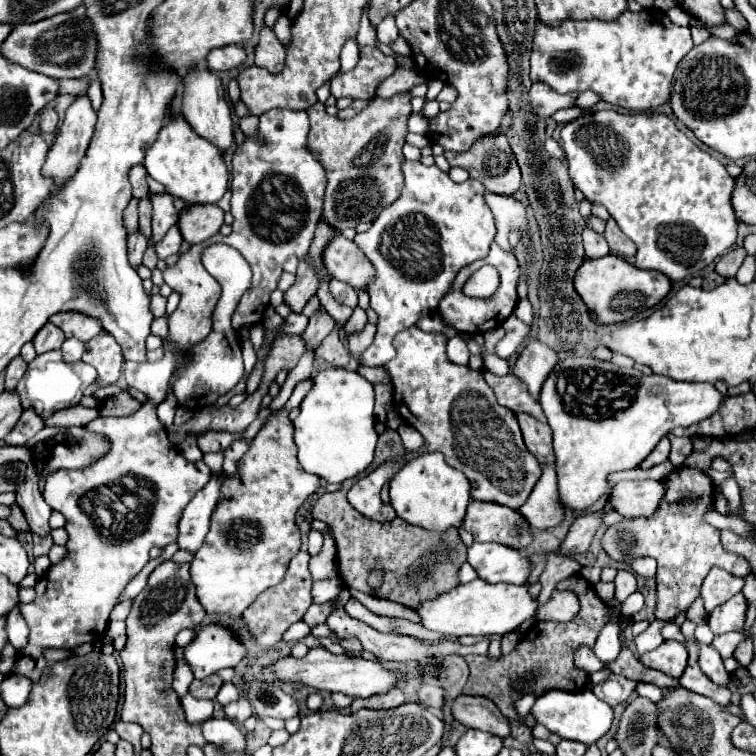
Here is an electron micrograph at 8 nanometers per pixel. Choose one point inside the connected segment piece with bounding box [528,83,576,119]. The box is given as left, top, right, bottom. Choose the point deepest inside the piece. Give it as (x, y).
(544, 101)

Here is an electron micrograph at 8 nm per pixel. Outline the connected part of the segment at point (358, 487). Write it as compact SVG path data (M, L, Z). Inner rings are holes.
M390 461L368 473L366 477L358 479L356 485L348 491L348 501L354 509L358 509L362 515L366 515L372 521L390 521L396 517L394 509L390 505L384 505L380 499L380 489L386 481L392 479L392 475L402 467L402 461Z

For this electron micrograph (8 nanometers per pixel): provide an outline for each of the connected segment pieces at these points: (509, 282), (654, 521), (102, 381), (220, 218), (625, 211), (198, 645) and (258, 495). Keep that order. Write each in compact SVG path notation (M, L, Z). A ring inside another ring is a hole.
M492 243L490 247L490 253L486 259L480 259L480 261L474 261L470 263L468 267L464 267L458 275L456 275L456 281L454 281L454 289L452 293L448 293L442 303L440 303L440 317L444 319L444 323L452 325L456 331L460 333L470 333L470 335L478 335L478 333L484 333L490 329L496 329L504 323L504 319L514 311L516 303L518 303L518 293L516 293L516 287L518 287L518 279L520 279L520 265L518 265L518 259L514 257L514 253L510 251L504 251L502 247L498 247L496 243ZM482 265L492 265L496 267L496 271L500 273L500 287L496 289L496 293L488 299L480 299L480 297L468 297L464 293L460 293L460 287L470 279L470 275L474 271L478 271Z
M678 467L666 479L666 485L668 485L668 493L650 519L644 517L626 519L624 523L608 527L602 539L606 553L622 565L632 563L632 559L642 555L654 557L658 561L658 573L656 573L658 621L672 621L678 613L686 611L700 595L700 585L714 565L724 567L726 571L740 577L750 573L746 559L740 555L726 553L720 543L720 531L704 523L704 513L712 509L712 501L714 501L712 483L708 475L696 469Z
M102 333L96 339L90 339L86 343L86 351L82 355L82 361L92 365L98 371L98 377L92 383L92 387L88 387L88 391L84 391L86 397L92 397L94 391L116 383L120 377L122 365L124 365L120 345L108 333Z
M188 205L180 213L178 229L188 243L202 243L216 235L224 223L224 211L218 205Z
M592 111L592 113L586 113L570 123L566 123L562 127L562 133L560 133L560 145L566 153L566 163L568 163L568 175L574 183L576 189L580 189L584 193L584 197L590 201L590 203L598 203L598 205L604 205L610 213L610 217L618 223L618 227L622 229L624 235L628 235L636 247L638 247L638 253L636 253L636 261L634 265L640 267L640 269L652 269L652 271L662 271L668 279L672 281L678 281L678 279L688 279L692 275L696 275L698 271L702 271L706 265L710 265L716 257L720 257L722 253L726 253L734 241L736 241L736 217L732 213L732 205L730 205L730 195L732 195L732 189L734 189L734 179L726 173L724 165L714 159L710 153L706 153L704 149L700 149L698 145L692 143L692 139L688 139L676 125L670 117L662 115L662 113L616 113L616 111Z
M218 625L200 627L198 637L184 649L184 661L196 679L204 679L220 667L236 667L244 655L246 649Z
M312 379L300 381L294 387L284 409L278 415L270 415L268 423L252 439L236 475L228 477L222 485L222 497L212 513L210 531L190 565L198 601L210 615L242 615L264 589L284 579L290 559L300 549L300 531L294 519L300 505L320 487L320 477L302 471L296 459L294 427L288 413L302 403L310 387Z

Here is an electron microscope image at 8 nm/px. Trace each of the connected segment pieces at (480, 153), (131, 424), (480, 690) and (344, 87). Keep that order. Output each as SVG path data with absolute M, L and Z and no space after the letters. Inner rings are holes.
M498 135L498 137L482 137L478 139L468 151L464 153L454 153L454 151L446 151L444 157L448 159L448 163L454 167L462 167L470 173L472 179L480 179L480 183L484 183L484 187L490 191L490 193L496 193L496 195L514 195L520 185L522 185L522 173L520 173L520 167L516 163L516 157L512 155L512 149L506 141L504 135Z
M164 345L166 355L156 363L126 363L124 379L128 386L148 395L148 403L142 405L134 415L122 417L100 417L88 423L90 431L108 433L112 441L112 449L106 457L96 461L94 465L78 471L56 471L46 479L44 499L46 503L60 511L66 517L68 531L68 555L52 565L36 585L36 599L32 603L20 605L20 615L30 627L26 647L16 651L16 663L12 673L28 677L32 683L40 679L40 675L50 667L50 661L44 657L44 649L74 649L82 643L92 643L102 639L108 627L108 615L118 605L120 595L124 593L128 581L140 573L140 569L148 563L148 551L152 547L164 547L178 537L178 519L184 507L192 501L192 497L210 481L212 471L204 461L186 461L180 451L170 443L164 425L156 415L156 405L164 401L170 377L174 373L174 355Z
M572 575L566 581L558 583L558 589L572 589L580 597L580 613L568 621L568 623L556 623L556 621L536 621L526 635L522 637L520 645L514 649L514 657L504 655L498 661L488 659L486 655L466 655L466 663L470 667L468 683L464 685L464 693L470 695L484 695L496 703L496 707L512 721L518 719L514 713L514 701L522 693L534 691L536 695L542 695L550 689L564 689L564 663L572 663L574 649L578 645L594 645L602 627L610 621L610 607L600 601L592 589L590 583L586 583L580 575Z
M360 47L360 61L358 65L342 75L332 79L332 95L352 97L352 99L374 99L378 85L388 79L398 69L396 59L392 55L384 55L380 49Z

